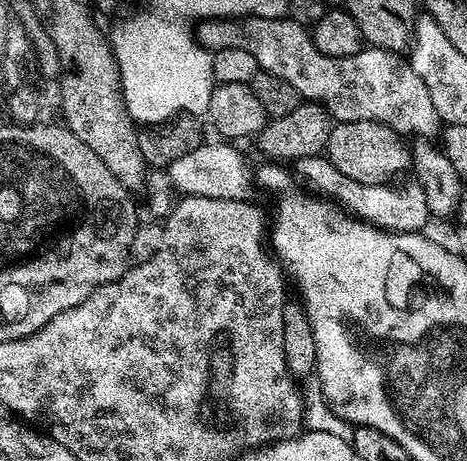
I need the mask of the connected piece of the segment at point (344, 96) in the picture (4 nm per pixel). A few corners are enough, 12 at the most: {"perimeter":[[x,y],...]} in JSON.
{"perimeter":[[285,17],[221,19],[209,50],[244,47],[335,122],[426,139],[432,95],[401,52],[333,57]]}

